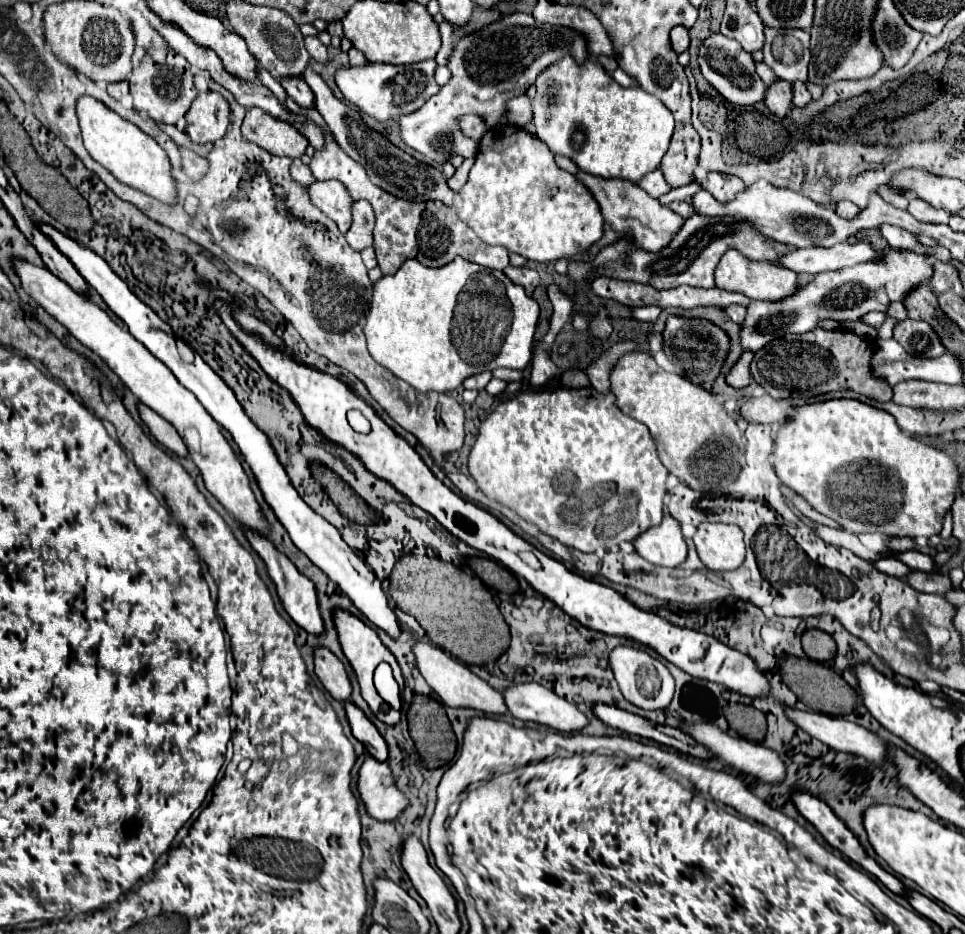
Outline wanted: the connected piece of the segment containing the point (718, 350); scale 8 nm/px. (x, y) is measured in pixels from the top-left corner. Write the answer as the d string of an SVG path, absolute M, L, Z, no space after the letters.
M670 314L662 338L664 338L664 354L672 362L674 372L688 378L694 384L714 382L722 372L730 352L730 336L724 330L720 330L720 326L704 318L684 318Z

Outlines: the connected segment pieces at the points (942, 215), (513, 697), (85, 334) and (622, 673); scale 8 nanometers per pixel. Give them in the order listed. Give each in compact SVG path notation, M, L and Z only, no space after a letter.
M912 198L908 212L920 220L920 222L930 222L930 224L948 224L948 212L940 212L936 208L930 208L928 202L920 200L920 198Z
M538 682L510 684L502 692L508 712L514 718L538 722L560 732L576 732L588 724L586 716L564 698Z
M10 258L12 270L22 282L22 288L26 290L32 300L42 306L52 318L56 318L66 330L88 350L98 354L110 368L112 372L126 384L126 388L138 396L138 400L146 406L150 406L154 412L158 412L162 418L166 418L182 436L188 456L194 460L194 464L200 468L204 484L208 492L242 524L246 524L252 530L258 530L260 534L268 536L268 524L264 524L264 518L260 516L258 502L254 500L254 494L248 484L248 476L230 448L228 440L222 436L220 424L204 410L204 406L196 400L196 396L186 390L176 376L156 358L152 356L126 328L118 326L102 308L92 304L86 296L80 296L78 292L72 292L68 284L64 284L58 276L52 276L48 268L38 268L32 266L26 260L20 258Z
M616 646L610 652L610 668L616 676L616 682L632 704L644 708L644 710L664 710L672 696L674 696L674 678L668 672L668 668L654 656L650 656L646 650L636 646Z

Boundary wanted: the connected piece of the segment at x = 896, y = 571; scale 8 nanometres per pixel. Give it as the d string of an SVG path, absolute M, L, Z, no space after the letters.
M882 558L882 560L874 562L874 564L876 564L876 568L882 568L882 572L892 574L892 576L900 576L900 578L906 578L912 572L912 568L908 568L898 558Z

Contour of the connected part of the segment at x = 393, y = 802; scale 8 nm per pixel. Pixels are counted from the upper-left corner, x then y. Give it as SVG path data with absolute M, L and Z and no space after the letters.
M366 754L358 772L358 792L372 818L392 820L406 806L406 796L396 788L388 762Z

